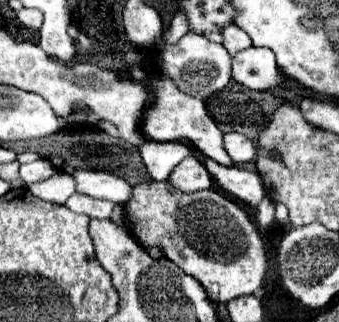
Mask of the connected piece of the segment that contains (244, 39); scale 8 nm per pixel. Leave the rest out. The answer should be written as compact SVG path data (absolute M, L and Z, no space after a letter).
M228 24L222 28L222 44L224 48L228 48L228 54L234 56L236 52L250 48L250 38L246 36L246 32L236 28L234 24Z

